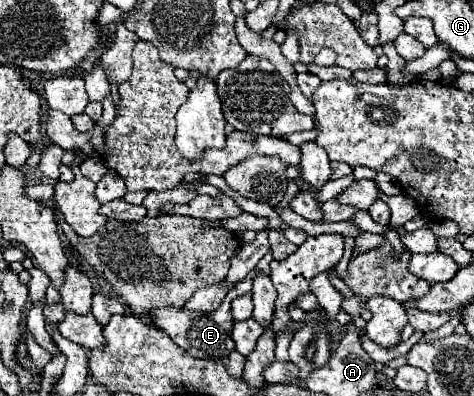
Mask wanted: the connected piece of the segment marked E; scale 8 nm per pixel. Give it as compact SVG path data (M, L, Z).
M267 253L259 263L257 267L241 281L241 285L235 285L227 295L225 299L221 301L221 305L211 311L211 313L199 313L199 311L187 311L183 307L163 307L163 309L151 309L149 317L153 319L153 323L163 329L181 349L185 349L187 353L191 353L193 357L199 357L199 359L225 359L227 353L231 353L235 349L235 343L231 339L231 329L233 329L233 315L231 315L231 301L241 297L243 293L249 293L253 289L253 279L263 273L263 275L269 275L269 263L271 263L271 253Z

